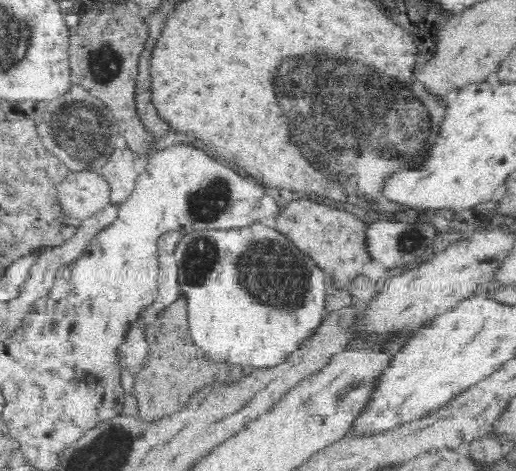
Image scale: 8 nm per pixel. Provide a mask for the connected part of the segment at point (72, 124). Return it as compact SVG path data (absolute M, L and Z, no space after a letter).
M76 84L70 85L62 99L55 99L50 103L53 115L50 133L53 137L49 152L56 156L56 160L60 160L60 164L64 164L64 168L68 168L68 172L64 172L64 180L68 178L68 174L82 170L94 170L96 174L101 174L101 168L108 162L112 150L116 149L114 138L121 133L118 122L109 116L106 105Z

